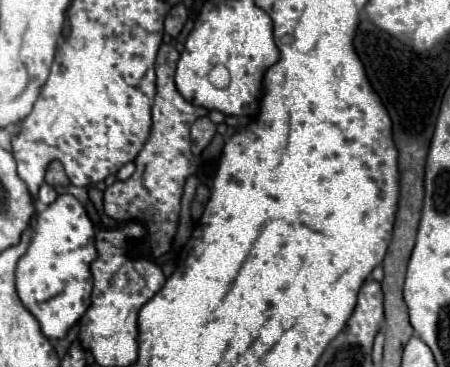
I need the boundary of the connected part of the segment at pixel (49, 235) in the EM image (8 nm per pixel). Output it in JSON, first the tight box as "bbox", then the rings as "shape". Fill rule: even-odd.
{"bbox":[16,193,96,339],"shape":[[[64,193],[38,213],[32,229],[32,243],[16,267],[16,291],[22,305],[40,323],[42,335],[48,339],[62,339],[90,305],[90,263],[96,259],[94,225],[80,201]]]}

